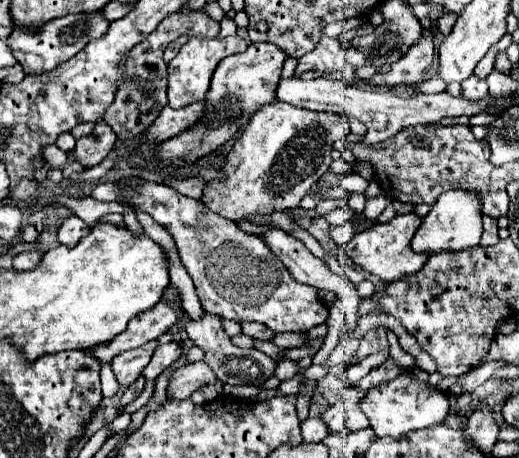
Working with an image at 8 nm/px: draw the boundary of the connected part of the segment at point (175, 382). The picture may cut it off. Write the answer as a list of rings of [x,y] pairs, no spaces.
[[[204,362],[186,364],[172,372],[166,394],[168,394],[168,398],[188,400],[192,396],[192,392],[196,392],[204,384],[212,384],[212,382],[216,382],[216,376]]]

